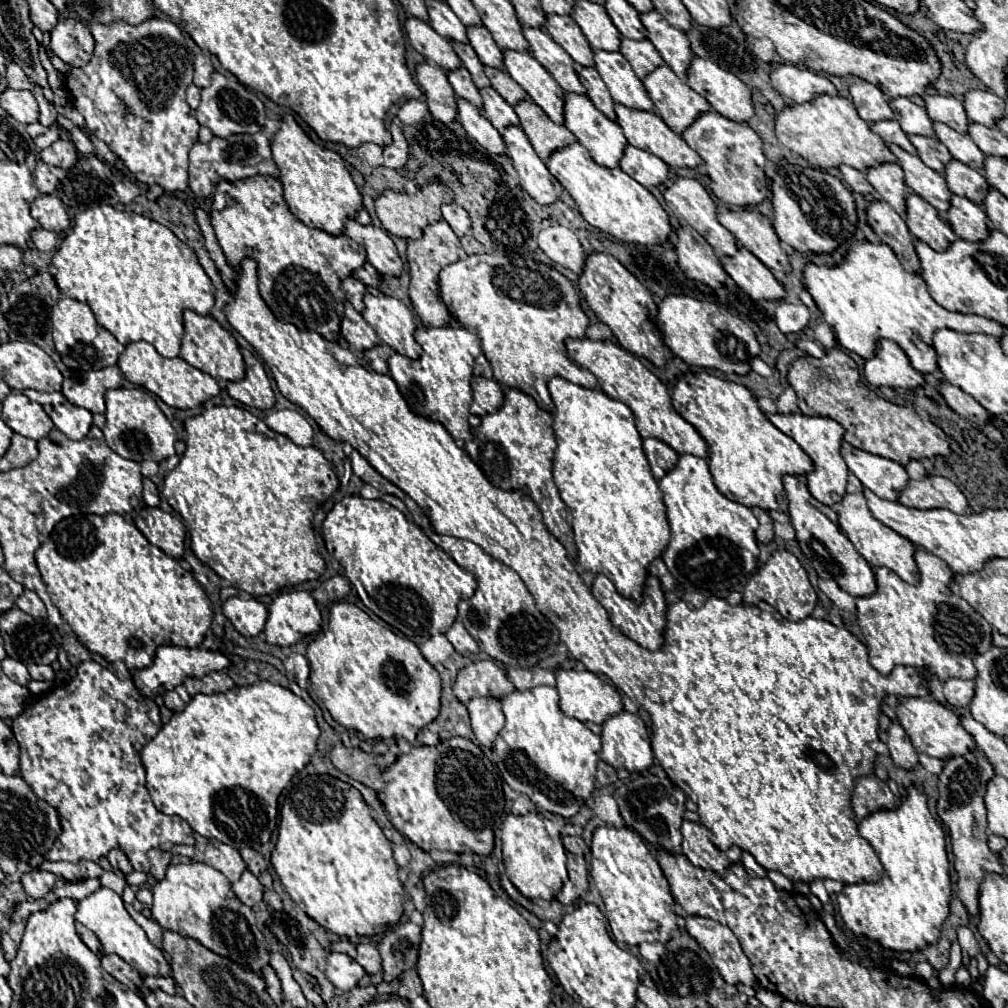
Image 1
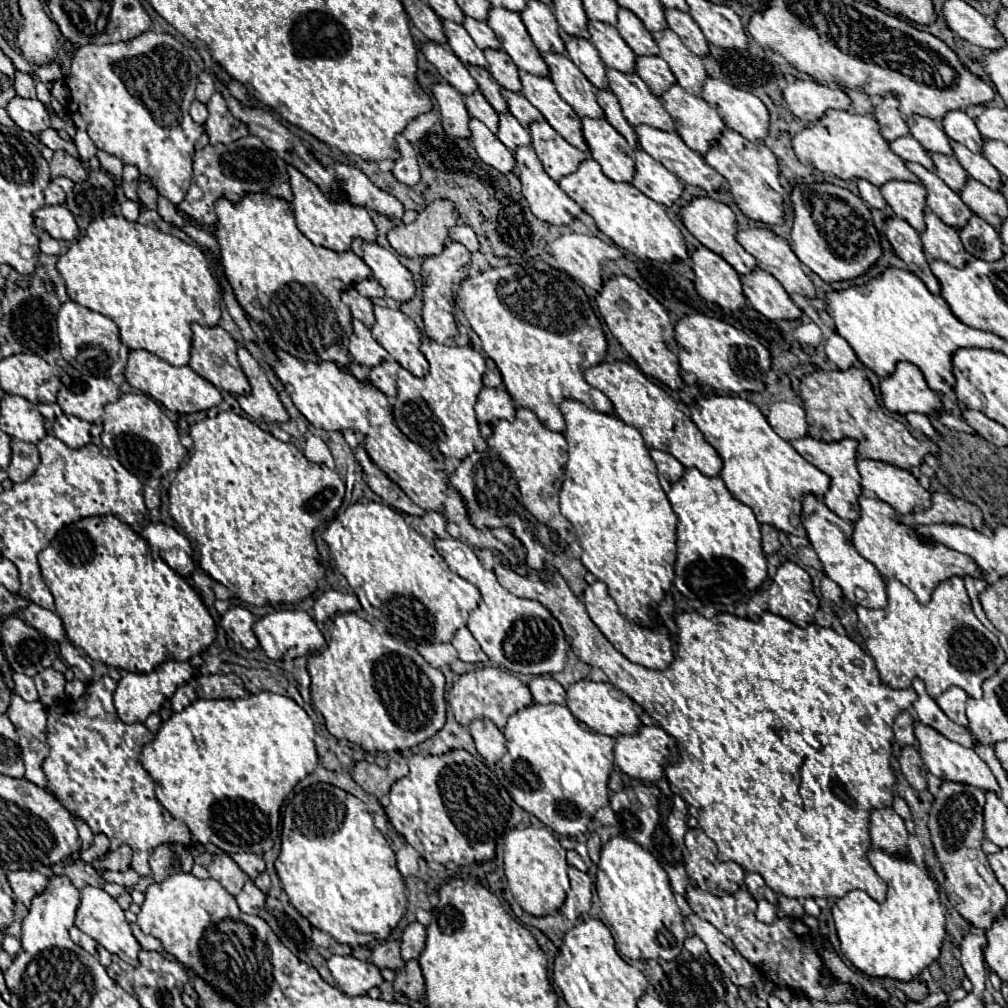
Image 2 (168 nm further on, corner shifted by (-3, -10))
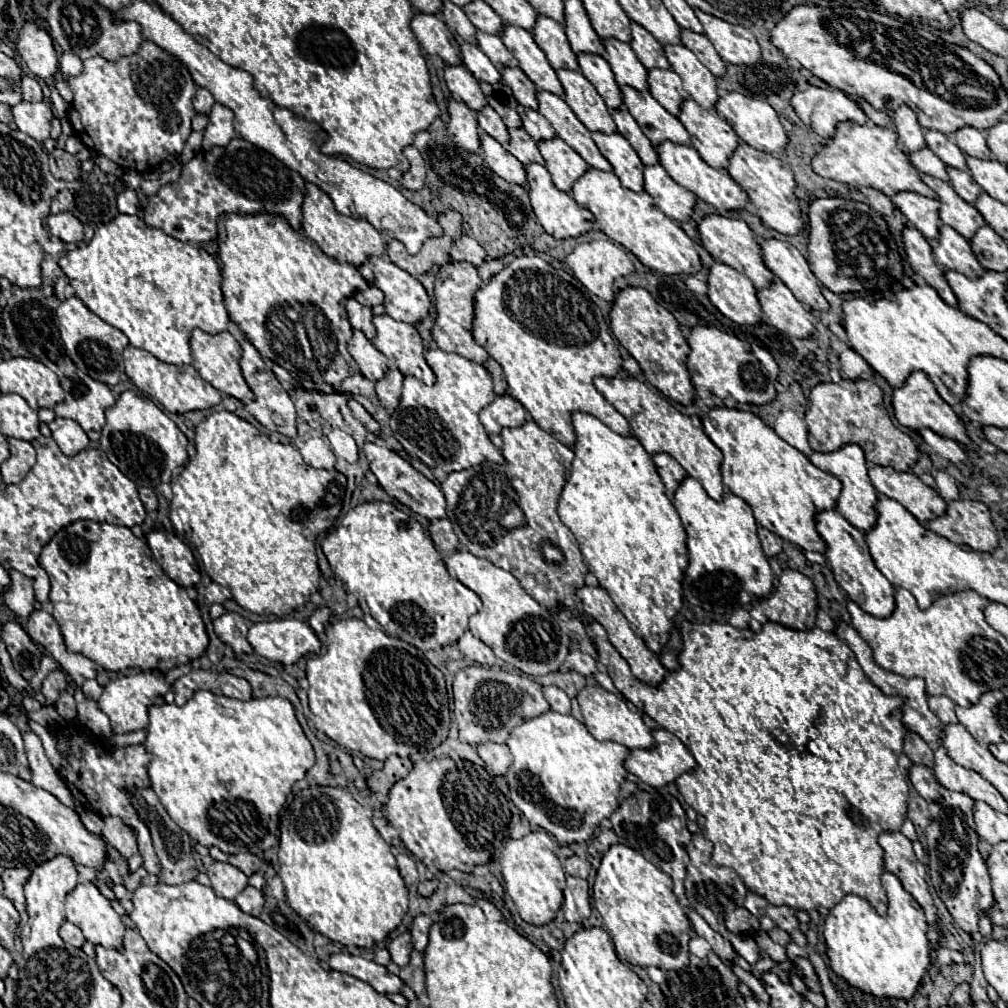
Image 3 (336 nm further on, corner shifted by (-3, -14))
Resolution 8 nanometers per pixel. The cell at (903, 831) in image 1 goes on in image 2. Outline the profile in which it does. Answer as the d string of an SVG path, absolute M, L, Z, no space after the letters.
M870 849L868 859L872 867L878 871L878 875L886 881L888 895L884 903L876 903L864 891L850 891L834 903L832 915L842 953L854 963L854 967L858 967L866 975L910 981L932 961L938 959L940 947L946 939L946 905L940 901L940 887L936 879L930 875L930 869L918 865L914 857L894 857L892 853L886 853L882 849Z

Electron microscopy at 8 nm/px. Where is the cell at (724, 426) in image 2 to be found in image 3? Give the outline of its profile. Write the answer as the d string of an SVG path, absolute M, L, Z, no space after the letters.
M728 407L710 409L702 419L702 427L724 453L722 479L726 489L752 507L756 523L804 551L824 553L826 541L816 531L816 515L836 507L842 483L812 465L804 453L780 439L776 431L764 425L754 413Z

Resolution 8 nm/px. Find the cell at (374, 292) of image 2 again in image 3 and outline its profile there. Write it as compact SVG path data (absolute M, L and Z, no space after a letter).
M369 286L368 291L360 291L354 295L354 299L358 299L358 303L366 305L366 307L374 307L374 305L383 304L384 294L375 286Z

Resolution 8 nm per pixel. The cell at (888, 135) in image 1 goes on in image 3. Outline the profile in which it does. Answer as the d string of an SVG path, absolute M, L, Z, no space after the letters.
M926 147L926 149L920 149L920 151L916 151L916 153L910 153L908 157L910 157L912 165L914 165L918 171L922 171L922 173L926 173L926 175L932 175L932 177L936 177L936 179L948 181L946 165L944 165L928 147Z

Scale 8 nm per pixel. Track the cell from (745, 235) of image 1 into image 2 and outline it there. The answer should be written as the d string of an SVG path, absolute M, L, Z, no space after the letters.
M762 227L738 231L736 239L750 255L754 255L758 267L774 275L788 293L800 293L804 297L816 295L812 281L800 269L800 261L786 239Z

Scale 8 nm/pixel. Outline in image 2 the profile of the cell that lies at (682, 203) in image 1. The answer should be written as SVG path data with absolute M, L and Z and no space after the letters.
M694 197L688 205L678 209L678 215L682 219L682 223L686 225L686 229L702 243L706 245L710 251L714 251L716 255L720 255L726 263L730 263L738 273L750 273L756 267L756 259L744 251L744 247L736 241L734 233L736 233L736 215L732 213L732 209L724 203L718 203L710 197Z

